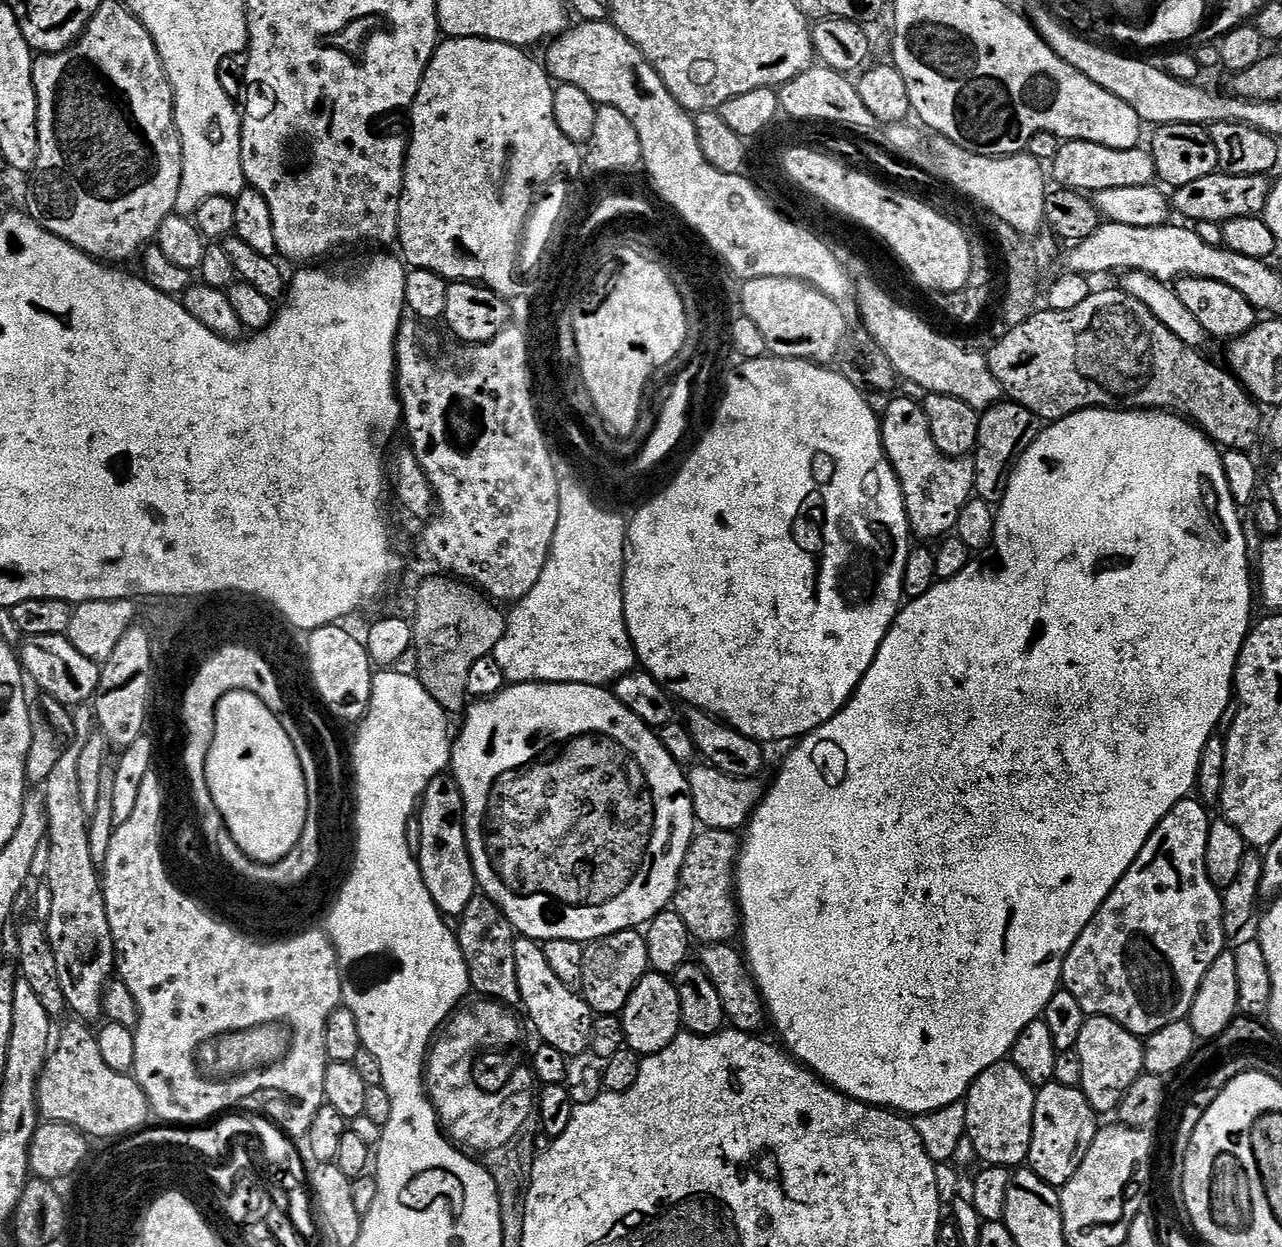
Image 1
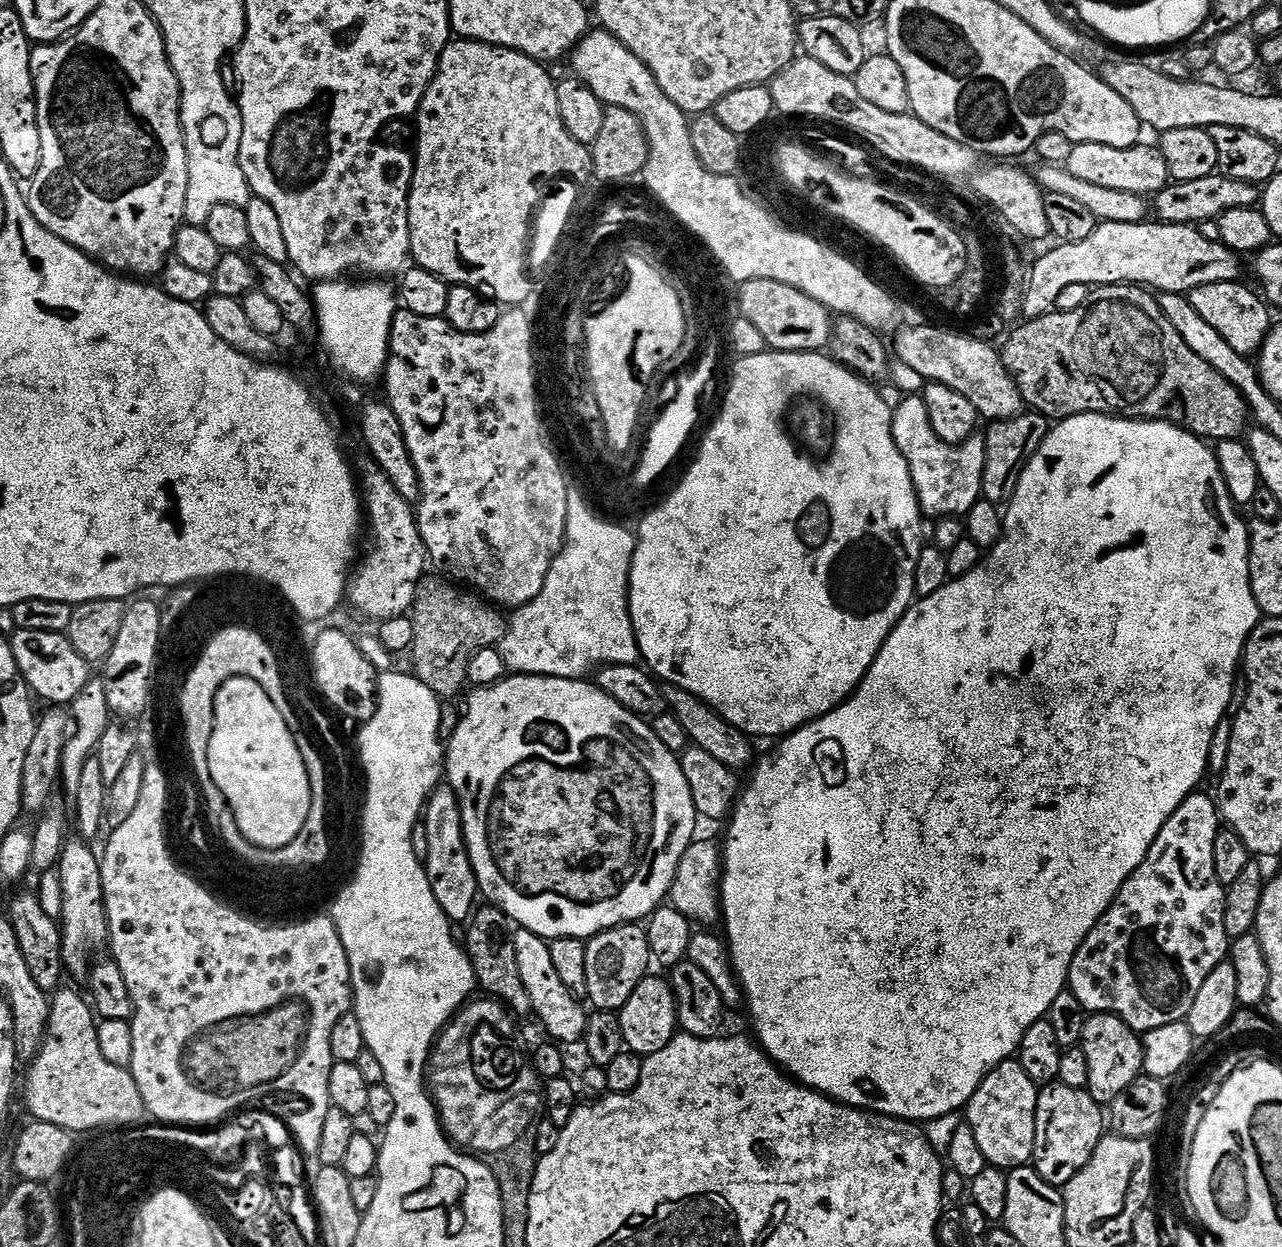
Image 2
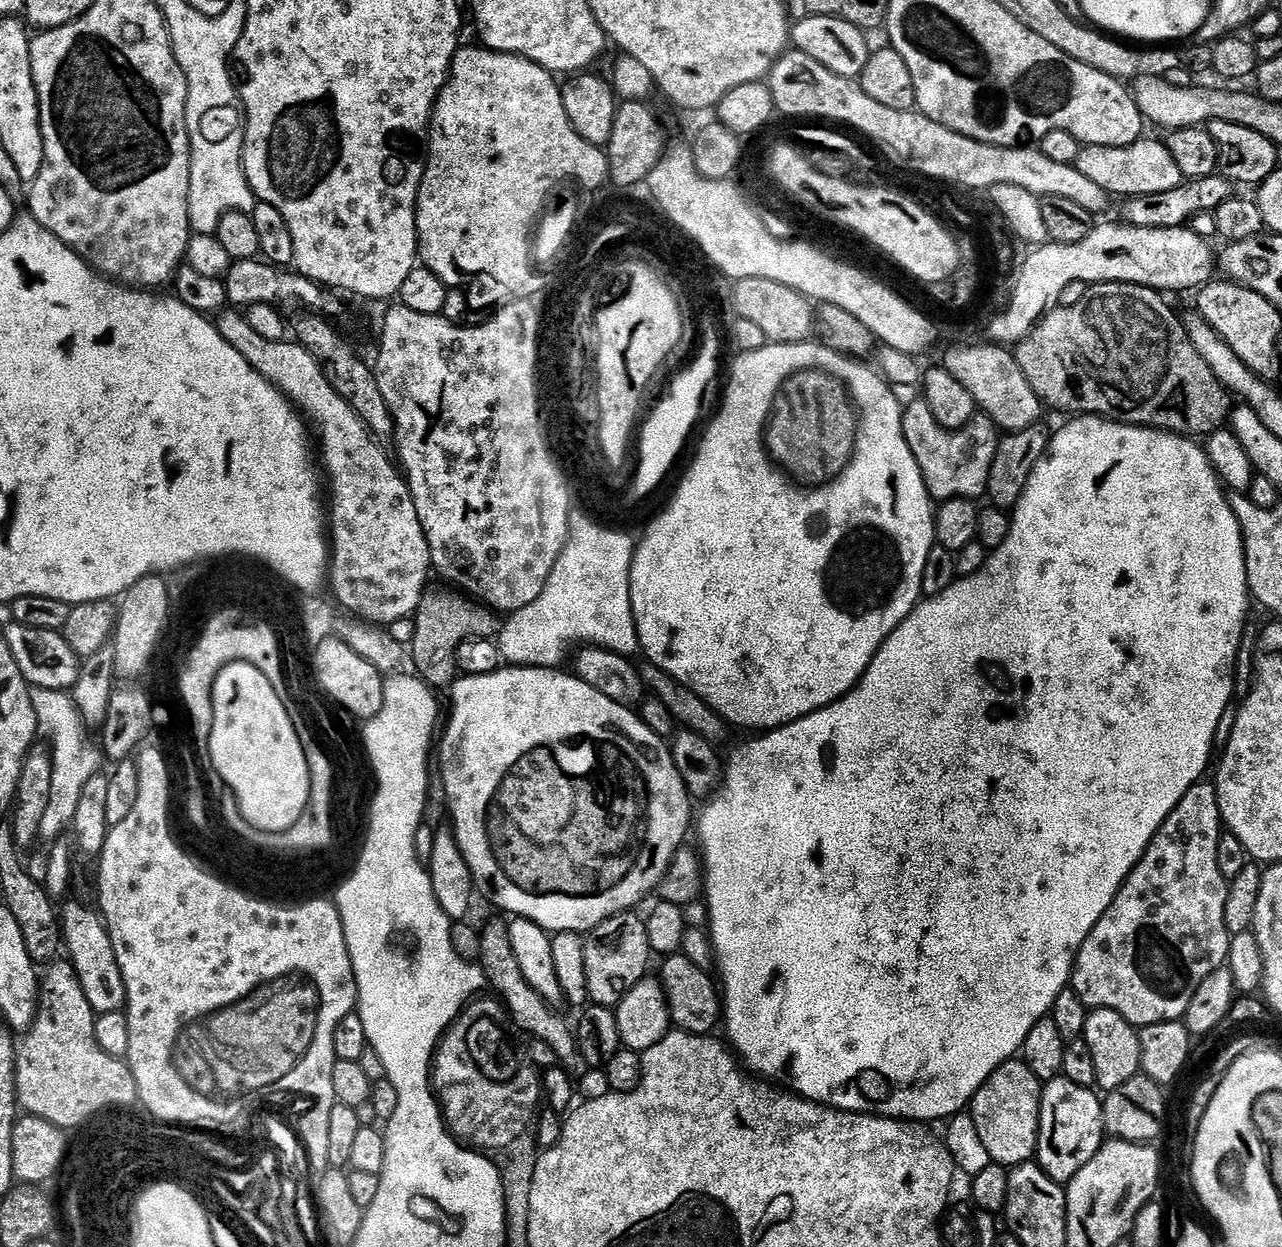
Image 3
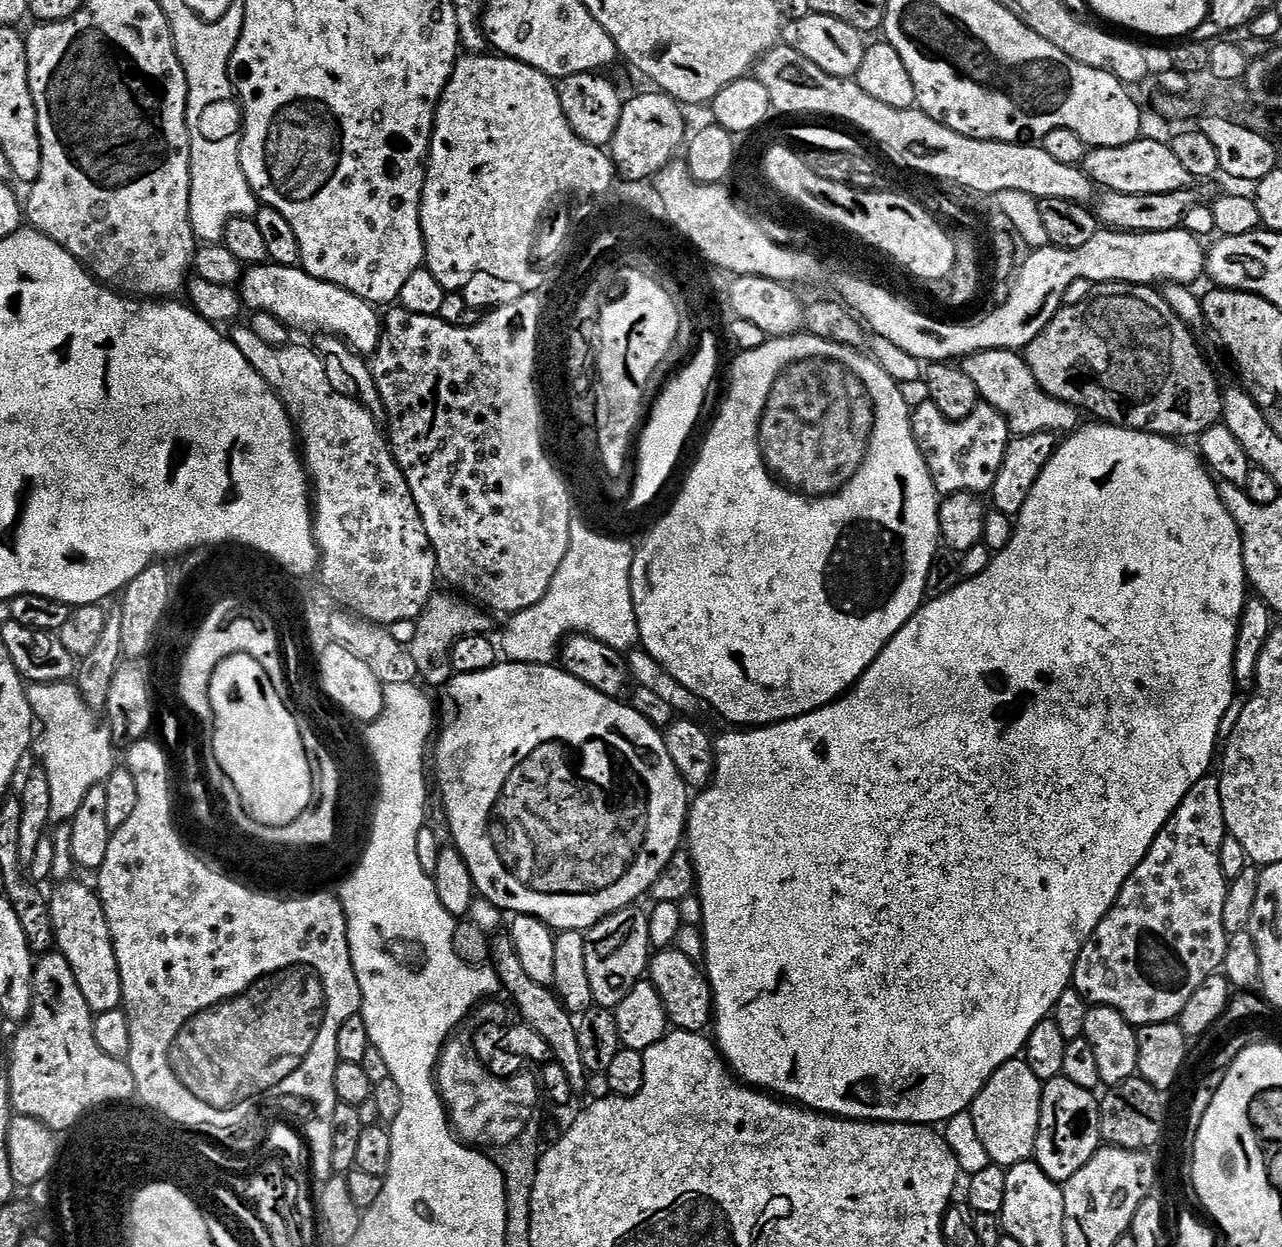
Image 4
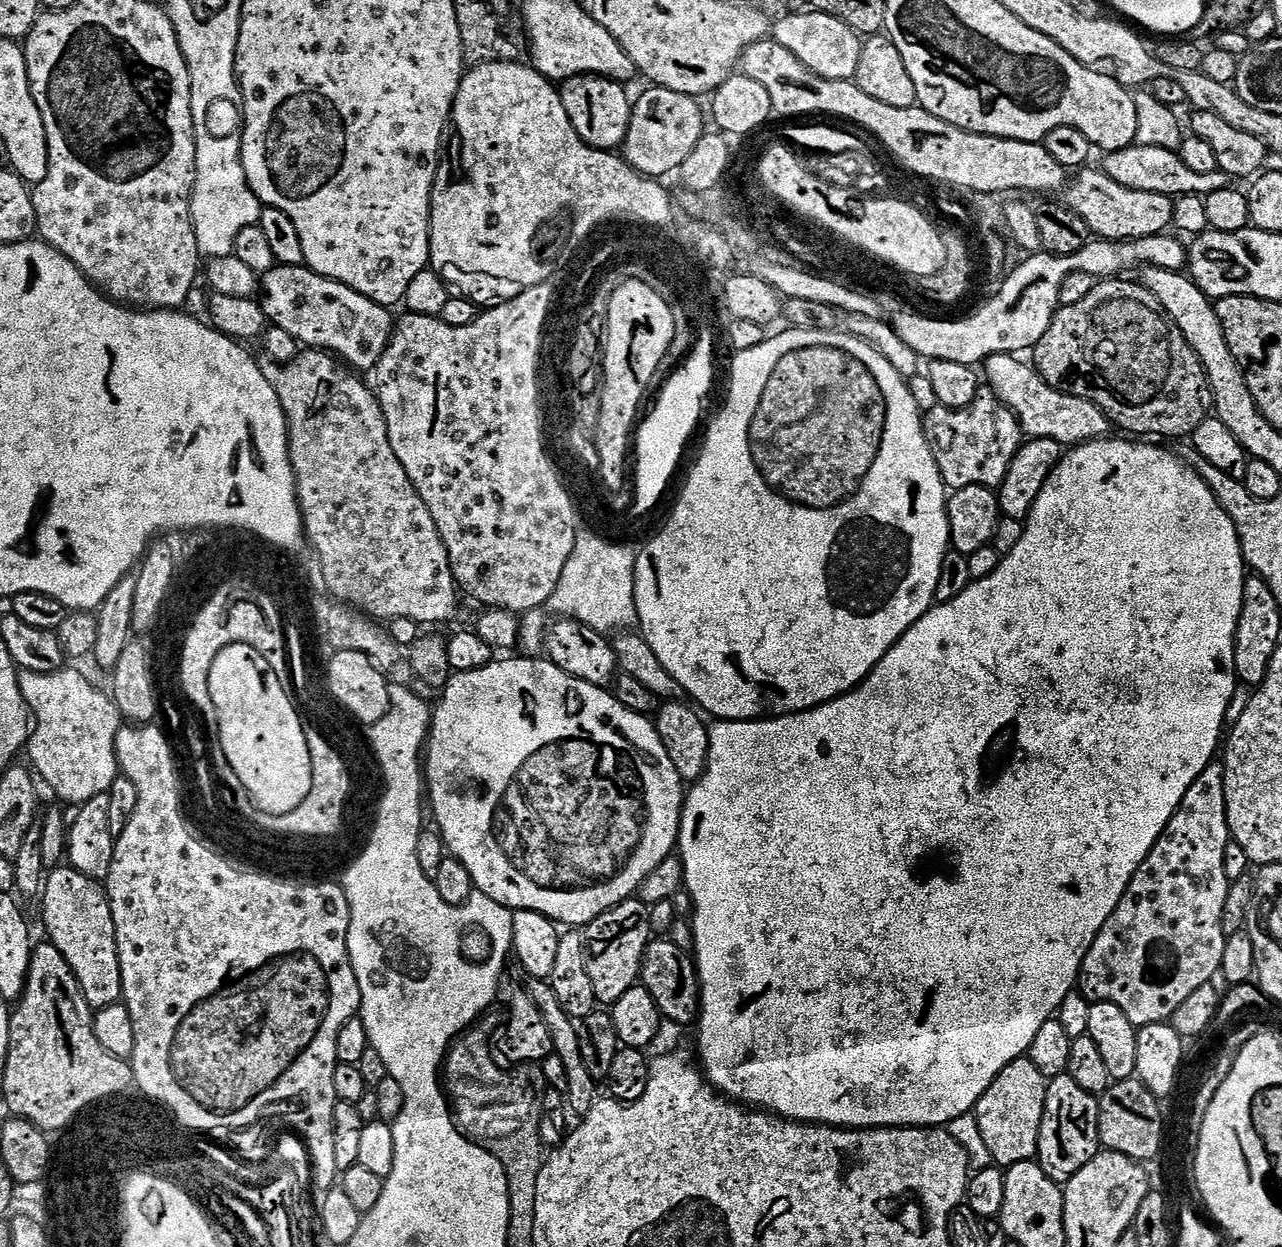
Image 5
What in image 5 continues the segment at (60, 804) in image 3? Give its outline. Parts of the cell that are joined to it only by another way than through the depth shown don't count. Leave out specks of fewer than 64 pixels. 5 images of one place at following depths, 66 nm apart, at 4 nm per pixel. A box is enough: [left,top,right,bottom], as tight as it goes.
[18,668,122,806]

